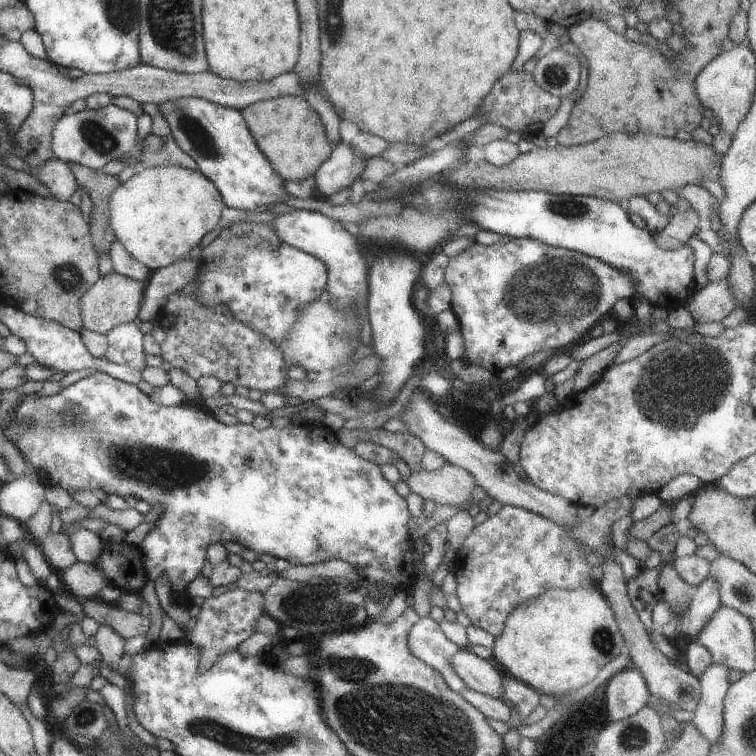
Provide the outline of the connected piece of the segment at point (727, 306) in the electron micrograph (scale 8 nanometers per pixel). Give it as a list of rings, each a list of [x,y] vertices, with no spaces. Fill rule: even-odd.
[[[726,278],[708,282],[705,287],[688,297],[683,308],[689,312],[694,323],[721,321],[738,304],[727,286]]]

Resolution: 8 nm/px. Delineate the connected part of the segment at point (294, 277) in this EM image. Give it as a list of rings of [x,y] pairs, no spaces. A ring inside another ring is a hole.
[[[243,221],[230,224],[200,250],[199,258],[196,292],[192,294],[196,301],[204,307],[224,305],[235,319],[265,336],[275,346],[292,330],[306,305],[317,300],[326,283],[325,265],[313,255],[285,244],[267,223]]]

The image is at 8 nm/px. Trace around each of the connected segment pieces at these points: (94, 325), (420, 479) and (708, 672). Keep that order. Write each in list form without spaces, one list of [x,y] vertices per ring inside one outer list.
[[[119,273],[99,277],[82,295],[78,302],[83,328],[105,334],[115,325],[133,321],[142,303],[143,283]]]
[[[443,463],[437,470],[426,471],[423,467],[410,470],[409,476],[401,479],[410,492],[421,496],[422,500],[431,500],[435,505],[461,505],[471,497],[475,488],[475,479],[467,475],[464,468]]]
[[[709,663],[696,677],[698,701],[690,716],[693,726],[711,746],[719,736],[722,723],[722,700],[730,685],[726,666]]]

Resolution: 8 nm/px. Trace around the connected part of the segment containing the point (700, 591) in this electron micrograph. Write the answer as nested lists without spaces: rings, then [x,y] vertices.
[[[709,574],[697,584],[683,616],[683,625],[680,627],[682,636],[696,640],[698,630],[720,604],[718,588],[716,578]]]

